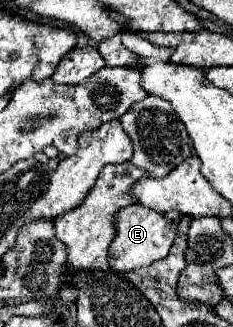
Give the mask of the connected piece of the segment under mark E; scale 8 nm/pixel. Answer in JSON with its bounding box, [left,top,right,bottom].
[108,204,180,272]

